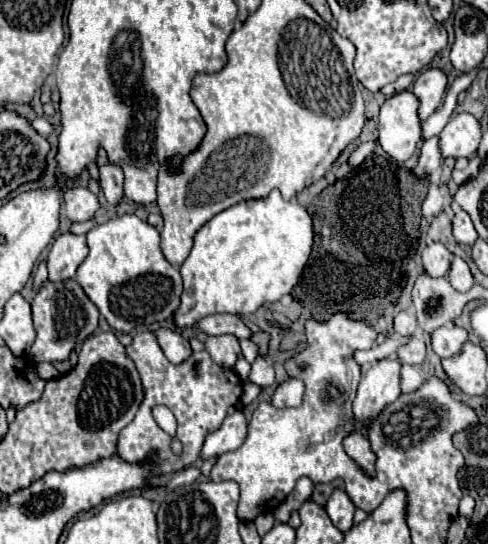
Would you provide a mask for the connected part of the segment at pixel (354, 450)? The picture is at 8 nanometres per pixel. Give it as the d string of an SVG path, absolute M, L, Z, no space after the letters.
M361 432L349 434L349 436L345 438L343 446L345 446L345 452L347 452L353 460L357 460L357 464L359 464L361 468L365 468L365 472L369 472L369 474L375 472L375 468L373 468L375 456L373 456L373 452L371 452L371 448L369 448L369 442L365 440L365 436L363 436Z

